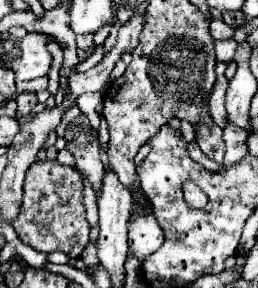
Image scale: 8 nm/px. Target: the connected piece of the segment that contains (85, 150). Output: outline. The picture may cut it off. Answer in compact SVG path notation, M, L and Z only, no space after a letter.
M79 115L67 129L65 129L67 151L75 157L75 169L89 179L95 195L101 193L101 177L105 177L105 167L99 157L99 135L91 127L87 115Z

